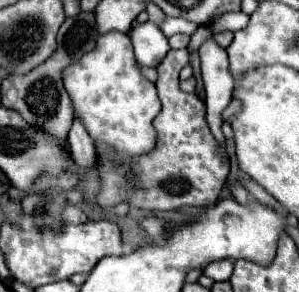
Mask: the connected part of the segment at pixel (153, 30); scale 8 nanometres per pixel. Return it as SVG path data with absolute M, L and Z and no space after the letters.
M151 20L145 24L137 24L131 32L131 42L135 48L135 58L137 62L141 62L143 66L157 66L169 48L167 36L161 32L161 28L157 24L153 24Z

